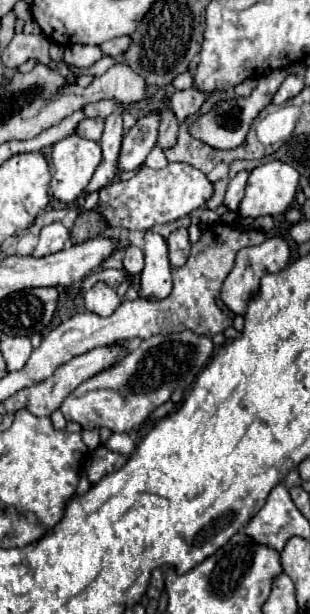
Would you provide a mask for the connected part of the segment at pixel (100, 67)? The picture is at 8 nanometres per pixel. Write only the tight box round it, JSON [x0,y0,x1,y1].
[88,56,116,75]

